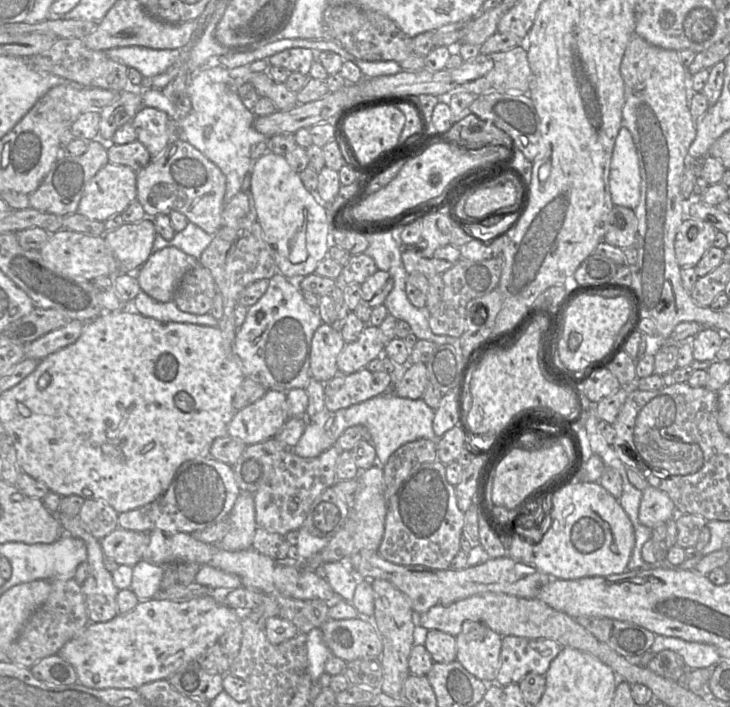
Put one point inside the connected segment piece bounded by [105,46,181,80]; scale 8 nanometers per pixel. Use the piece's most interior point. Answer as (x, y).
(149, 62)

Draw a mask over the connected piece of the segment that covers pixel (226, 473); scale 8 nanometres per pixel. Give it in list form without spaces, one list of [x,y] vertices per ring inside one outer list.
[[[211,456],[189,460],[176,470],[162,495],[144,506],[119,513],[118,527],[133,531],[194,533],[228,517],[240,492],[232,466]]]

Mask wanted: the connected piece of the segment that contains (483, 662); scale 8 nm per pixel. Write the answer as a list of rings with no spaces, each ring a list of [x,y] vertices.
[[[464,621],[456,638],[456,660],[486,684],[496,683],[502,636],[480,621]]]

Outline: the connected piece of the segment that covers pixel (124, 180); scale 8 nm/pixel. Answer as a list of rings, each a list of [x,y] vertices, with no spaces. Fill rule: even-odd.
[[[108,162],[86,185],[78,205],[77,213],[91,220],[105,222],[114,215],[122,214],[136,199],[136,172],[129,166]]]

